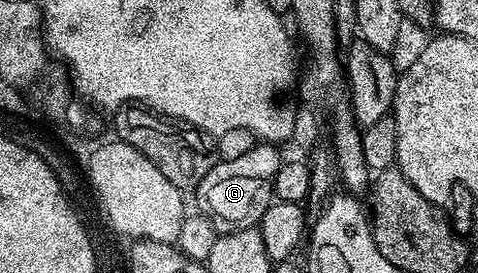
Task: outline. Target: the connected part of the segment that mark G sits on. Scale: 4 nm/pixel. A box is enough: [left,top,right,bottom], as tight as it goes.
[193,144,281,228]

